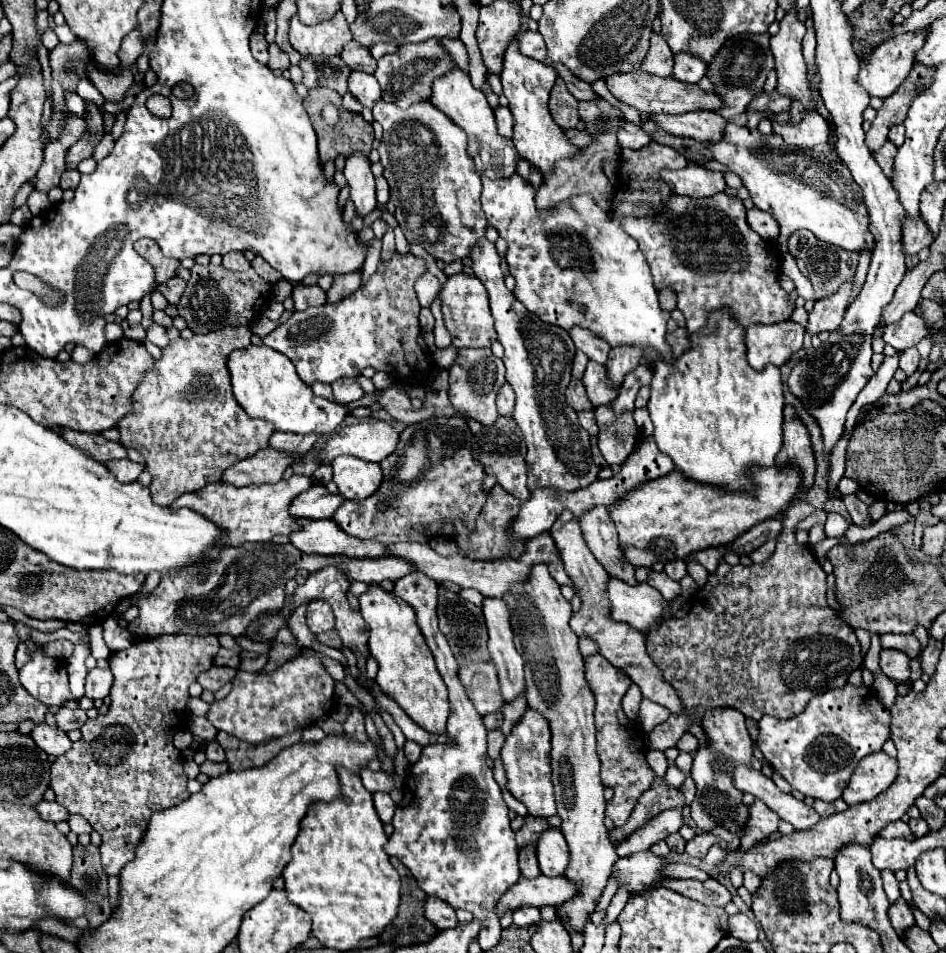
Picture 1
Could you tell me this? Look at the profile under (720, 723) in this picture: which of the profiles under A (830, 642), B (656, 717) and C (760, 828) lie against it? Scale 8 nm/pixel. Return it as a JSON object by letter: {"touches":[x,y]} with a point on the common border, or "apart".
{"A":{"touches":[723,708]},"B":"apart","C":{"touches":[744,822]}}

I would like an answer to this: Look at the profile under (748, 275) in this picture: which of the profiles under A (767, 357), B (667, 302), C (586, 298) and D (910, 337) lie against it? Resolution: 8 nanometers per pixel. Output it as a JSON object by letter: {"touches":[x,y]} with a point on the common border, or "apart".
{"A":{"touches":[767,324]},"B":{"touches":[673,291]},"C":{"touches":[643,257]},"D":"apart"}

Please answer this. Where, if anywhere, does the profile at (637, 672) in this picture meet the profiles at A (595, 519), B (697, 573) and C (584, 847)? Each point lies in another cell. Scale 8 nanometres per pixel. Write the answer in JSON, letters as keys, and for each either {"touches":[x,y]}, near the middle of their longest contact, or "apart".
{"A":{"touches":[591,551]},"B":"apart","C":{"touches":[571,628]}}

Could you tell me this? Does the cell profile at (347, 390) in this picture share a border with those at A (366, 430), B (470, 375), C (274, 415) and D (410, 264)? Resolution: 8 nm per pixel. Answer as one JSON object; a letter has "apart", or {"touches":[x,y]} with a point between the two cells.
{"A":"apart","B":"apart","C":{"touches":[350,402]},"D":{"touches":[343,377]}}

